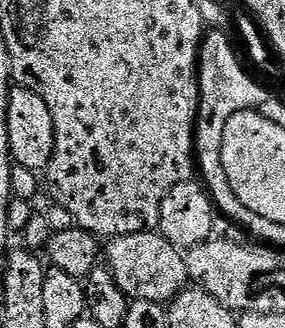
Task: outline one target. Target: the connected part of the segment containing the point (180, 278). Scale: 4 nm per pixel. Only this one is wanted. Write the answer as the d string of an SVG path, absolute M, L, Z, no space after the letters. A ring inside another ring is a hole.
M148 231L145 233L134 233L128 237L117 237L106 246L105 261L109 266L111 274L115 276L115 282L121 289L130 294L135 299L149 299L150 301L162 301L170 303L175 296L183 292L189 285L189 270L187 258L180 250L176 249L158 231Z

